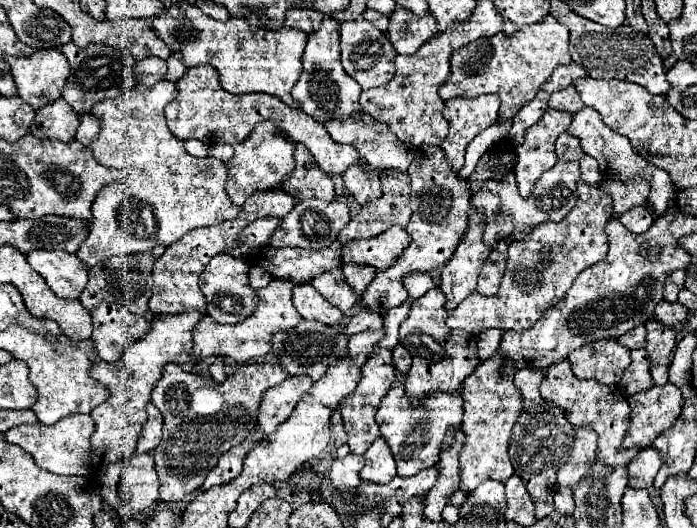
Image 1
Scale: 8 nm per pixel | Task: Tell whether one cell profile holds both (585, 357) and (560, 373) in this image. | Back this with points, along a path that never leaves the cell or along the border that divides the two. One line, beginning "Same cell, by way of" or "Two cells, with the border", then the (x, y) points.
Two cells, with the border (567, 359), (570, 361), (574, 376), (580, 380), (594, 379), (607, 385), (619, 384)

